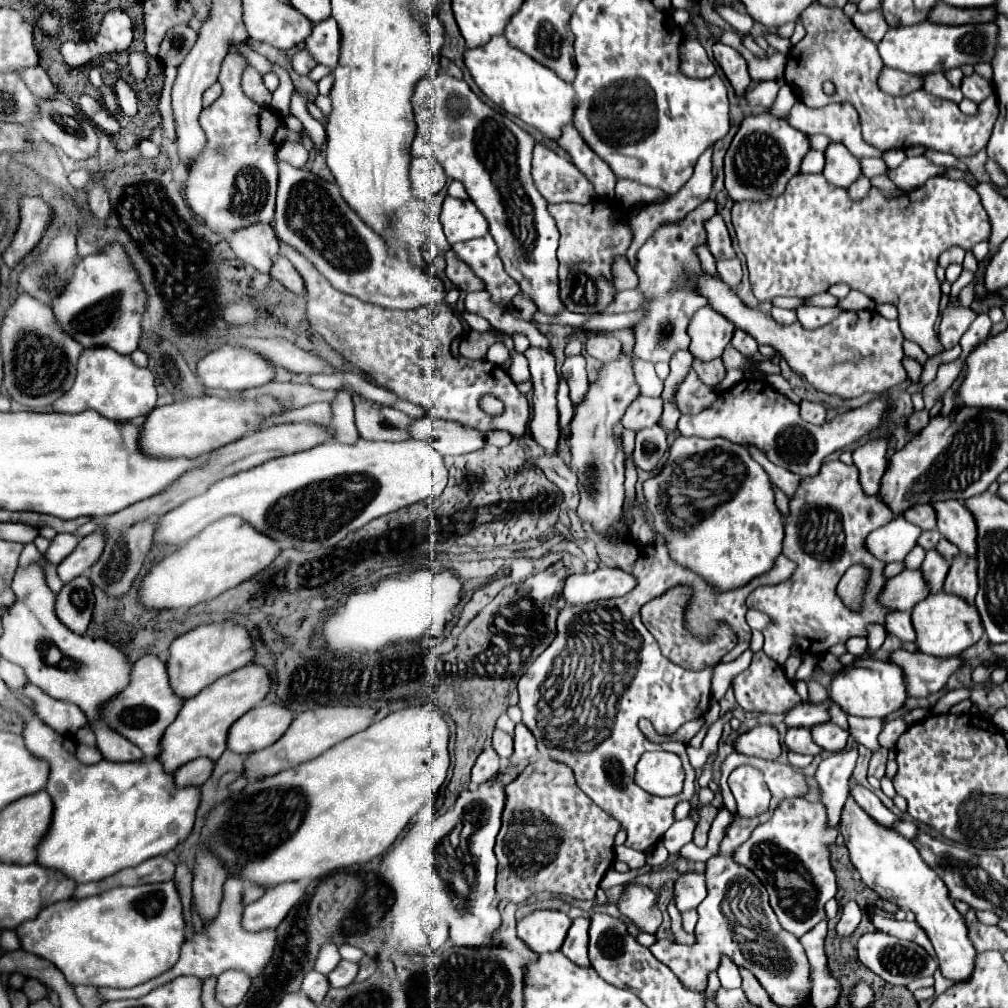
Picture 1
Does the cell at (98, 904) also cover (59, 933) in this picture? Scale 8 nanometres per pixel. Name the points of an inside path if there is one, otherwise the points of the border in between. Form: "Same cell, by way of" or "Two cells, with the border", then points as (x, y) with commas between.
Same cell, by way of (76, 919)

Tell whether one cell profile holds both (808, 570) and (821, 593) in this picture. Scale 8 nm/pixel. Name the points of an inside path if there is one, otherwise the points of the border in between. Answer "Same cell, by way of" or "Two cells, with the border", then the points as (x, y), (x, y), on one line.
Same cell, by way of (812, 583)

